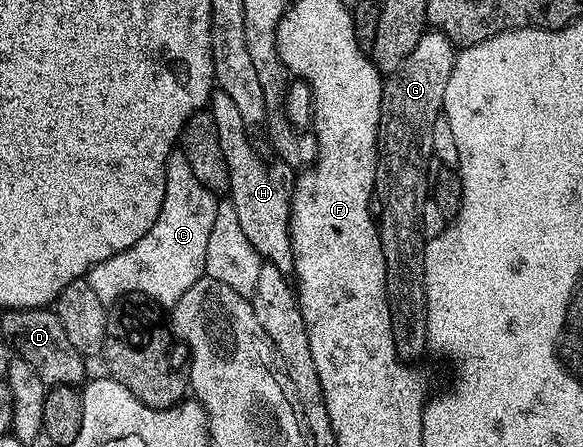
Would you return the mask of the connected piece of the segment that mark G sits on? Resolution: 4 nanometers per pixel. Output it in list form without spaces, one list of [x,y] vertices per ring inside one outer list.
[[[437,32],[422,35],[420,44],[412,48],[408,60],[395,74],[385,79],[382,87],[382,103],[380,104],[380,124],[378,125],[378,163],[376,164],[376,180],[374,188],[377,201],[382,201],[382,215],[377,215],[378,235],[384,248],[384,264],[386,265],[386,299],[390,305],[394,343],[398,349],[399,359],[418,358],[427,353],[426,329],[426,285],[424,284],[424,248],[427,237],[422,233],[422,205],[428,201],[428,191],[432,186],[432,169],[430,162],[434,158],[432,148],[432,124],[436,124],[436,116],[441,111],[444,100],[444,88],[448,88],[448,76],[452,76],[452,68],[456,57],[454,43]]]

